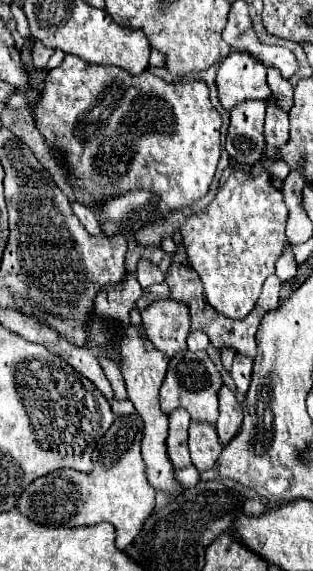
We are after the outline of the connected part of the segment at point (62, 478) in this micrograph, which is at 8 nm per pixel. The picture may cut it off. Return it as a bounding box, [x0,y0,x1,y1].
[17,415,155,549]

